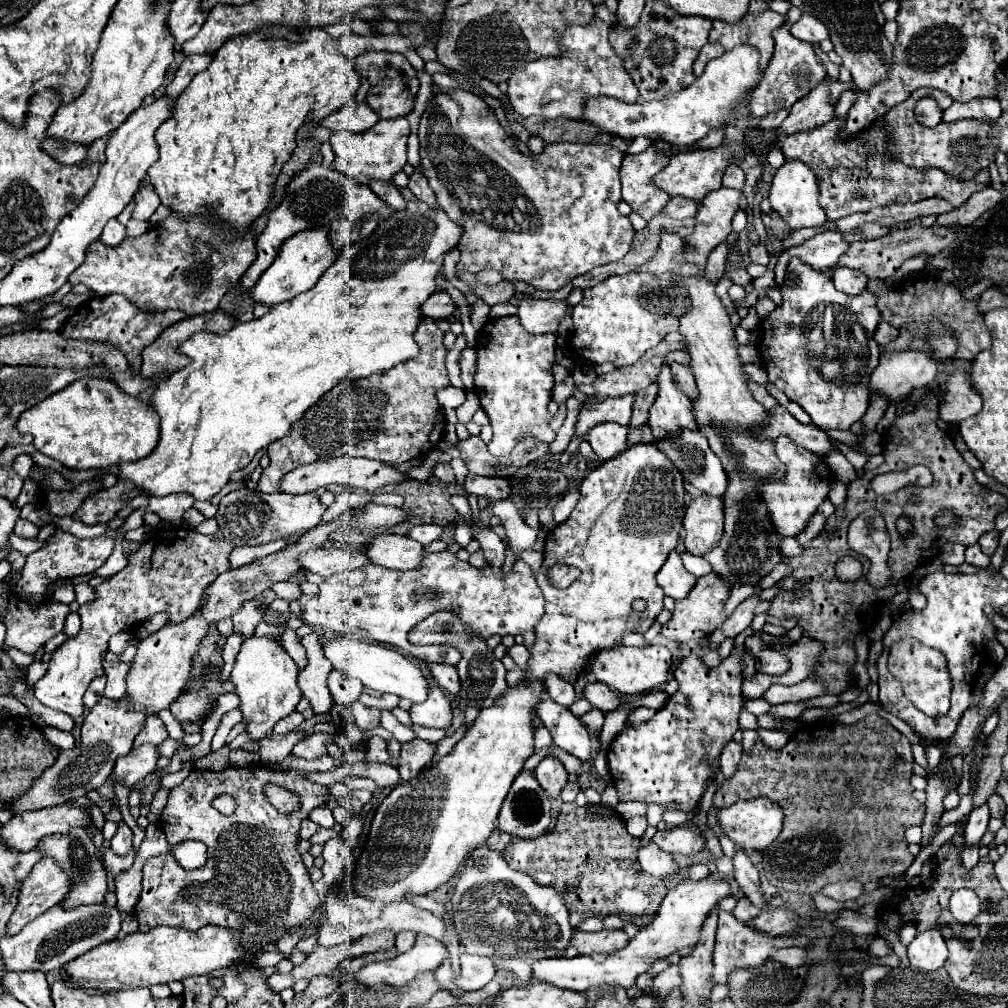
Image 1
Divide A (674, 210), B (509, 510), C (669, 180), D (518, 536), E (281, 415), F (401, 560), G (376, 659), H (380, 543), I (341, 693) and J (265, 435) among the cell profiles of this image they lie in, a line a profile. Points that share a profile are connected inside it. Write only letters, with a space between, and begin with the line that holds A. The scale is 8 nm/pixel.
A
B D
C
E J
F H
G
I

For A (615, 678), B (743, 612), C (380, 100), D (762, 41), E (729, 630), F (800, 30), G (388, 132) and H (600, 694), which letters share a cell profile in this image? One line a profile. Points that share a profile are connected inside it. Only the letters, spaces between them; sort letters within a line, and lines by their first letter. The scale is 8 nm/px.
A
B E
C
D
F
G
H

